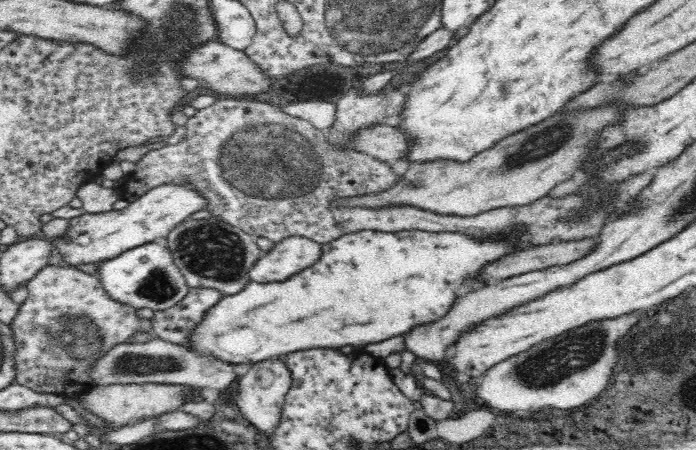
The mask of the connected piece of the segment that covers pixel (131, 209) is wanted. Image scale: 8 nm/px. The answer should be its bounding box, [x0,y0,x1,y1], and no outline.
[52,184,207,267]

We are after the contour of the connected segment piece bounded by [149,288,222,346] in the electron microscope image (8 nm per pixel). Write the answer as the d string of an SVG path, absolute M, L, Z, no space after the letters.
M190 288L176 306L157 311L150 320L151 334L174 344L185 346L188 333L204 312L214 307L222 294L211 288Z

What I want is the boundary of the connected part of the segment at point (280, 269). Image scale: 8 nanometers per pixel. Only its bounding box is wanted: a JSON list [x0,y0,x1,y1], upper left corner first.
[250,235,324,284]

